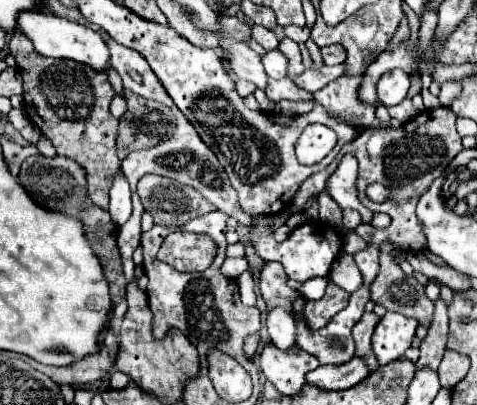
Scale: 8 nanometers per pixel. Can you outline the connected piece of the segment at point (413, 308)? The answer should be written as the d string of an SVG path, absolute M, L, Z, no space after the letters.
M382 243L382 247L380 247L380 271L378 271L378 277L374 279L374 283L370 285L372 301L376 301L378 305L384 305L388 311L398 311L402 315L416 317L420 321L420 325L428 327L432 311L434 311L434 303L426 297L424 285L420 285L414 275L410 277L400 269L400 265L394 261L396 253L398 253L398 247L390 247L390 243Z

